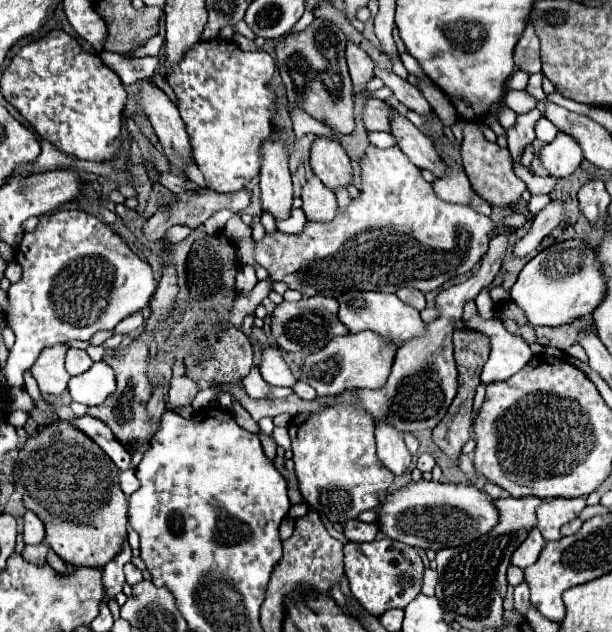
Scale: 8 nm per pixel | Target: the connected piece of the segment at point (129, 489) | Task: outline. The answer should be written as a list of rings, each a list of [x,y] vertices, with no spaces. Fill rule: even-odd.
[[[122,471],[120,473],[120,487],[122,487],[122,491],[124,491],[126,497],[130,497],[134,491],[140,489],[140,481],[136,479],[134,471]]]

